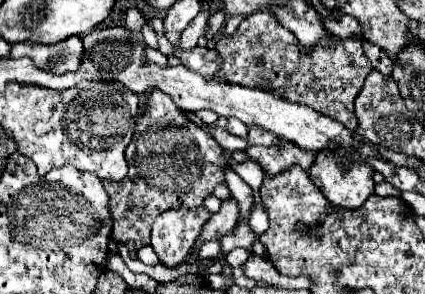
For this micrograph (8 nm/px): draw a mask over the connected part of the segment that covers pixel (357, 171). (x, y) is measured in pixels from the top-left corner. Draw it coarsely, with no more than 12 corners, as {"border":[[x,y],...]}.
{"border":[[335,154],[309,172],[333,206],[355,210],[375,192],[373,168],[343,174]]}

